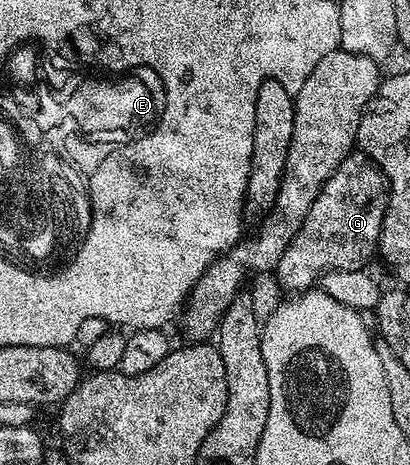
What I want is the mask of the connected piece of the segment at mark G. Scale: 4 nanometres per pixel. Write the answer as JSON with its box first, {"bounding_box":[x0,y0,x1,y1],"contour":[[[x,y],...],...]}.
{"bounding_box":[273,152,389,295],"contour":[[[352,152],[337,171],[329,175],[317,199],[313,199],[313,207],[309,207],[301,231],[297,231],[289,247],[285,247],[279,266],[273,270],[274,276],[279,276],[280,283],[298,295],[312,288],[331,269],[366,270],[371,256],[374,258],[379,248],[388,196],[389,182],[380,169],[362,153]]]}

